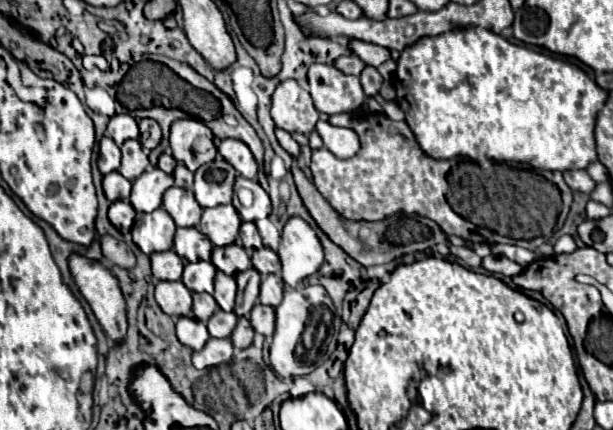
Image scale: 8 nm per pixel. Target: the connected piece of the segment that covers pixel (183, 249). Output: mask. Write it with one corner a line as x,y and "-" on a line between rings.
178,228
174,236
174,252
188,262
210,260
212,244
196,228

